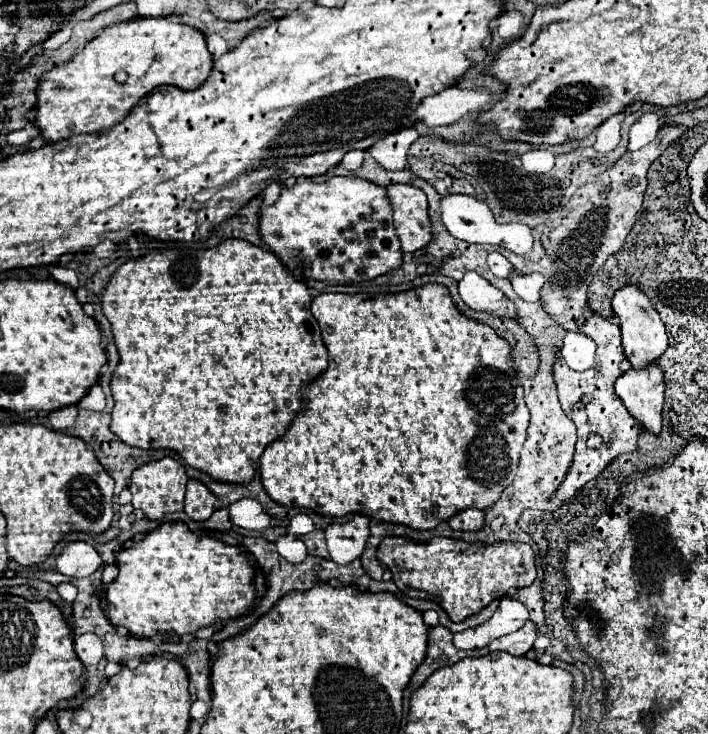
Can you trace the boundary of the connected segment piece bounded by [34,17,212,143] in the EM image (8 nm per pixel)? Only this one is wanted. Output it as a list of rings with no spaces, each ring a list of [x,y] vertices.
[[[170,17],[158,19],[130,19],[116,25],[106,27],[96,39],[92,39],[78,55],[74,55],[68,63],[54,67],[44,73],[40,79],[38,95],[38,111],[34,125],[40,129],[40,135],[46,143],[58,143],[70,139],[76,133],[96,133],[108,127],[114,127],[128,115],[128,111],[154,87],[174,85],[180,89],[196,89],[204,83],[212,69],[212,55],[206,49],[206,39],[200,31],[180,25]]]

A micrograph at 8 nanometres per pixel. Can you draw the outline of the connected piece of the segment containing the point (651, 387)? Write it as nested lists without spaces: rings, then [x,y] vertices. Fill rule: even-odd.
[[[658,363],[646,369],[630,369],[620,375],[614,385],[616,395],[624,401],[624,407],[642,427],[654,435],[662,429],[662,405],[664,405],[664,373]]]

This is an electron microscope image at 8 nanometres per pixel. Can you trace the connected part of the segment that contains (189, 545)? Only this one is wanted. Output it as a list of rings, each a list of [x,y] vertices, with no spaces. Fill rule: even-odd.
[[[182,521],[162,523],[130,549],[122,549],[116,555],[116,565],[120,573],[106,585],[108,619],[140,639],[150,639],[156,633],[194,633],[200,627],[246,615],[256,601],[254,561],[248,559],[248,553],[242,547],[226,545],[208,535],[196,535]]]

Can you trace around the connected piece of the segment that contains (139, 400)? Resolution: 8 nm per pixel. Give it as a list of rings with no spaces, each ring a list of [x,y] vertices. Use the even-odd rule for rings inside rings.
[[[226,239],[212,249],[168,249],[168,251],[152,251],[146,257],[124,263],[108,287],[102,293],[102,311],[112,325],[112,335],[116,349],[120,353],[120,363],[112,377],[112,423],[110,429],[130,447],[140,449],[172,449],[176,451],[192,469],[208,473],[212,479],[220,483],[250,483],[254,479],[256,469],[260,467],[260,455],[264,449],[280,439],[296,413],[302,409],[302,387],[312,383],[318,375],[328,369],[328,351],[322,343],[318,321],[310,313],[312,297],[305,282],[295,279],[276,259],[272,251],[262,251],[260,247],[244,241],[244,239]]]

